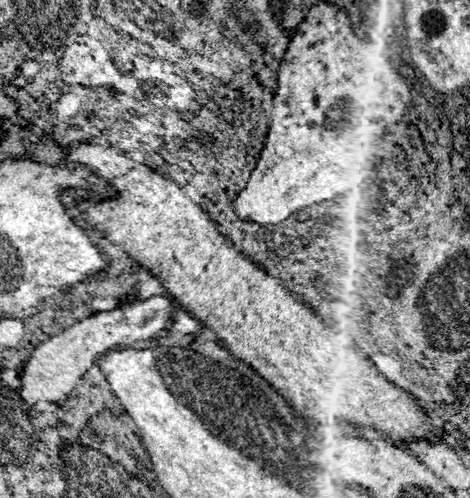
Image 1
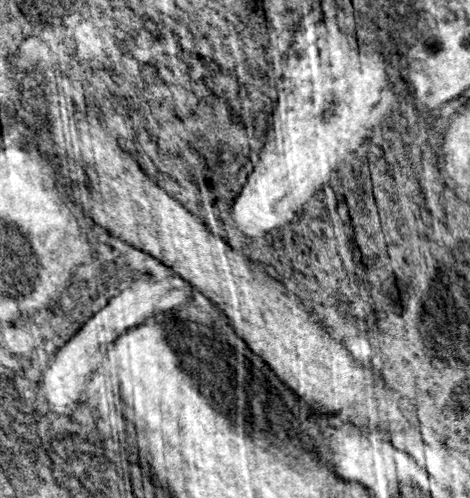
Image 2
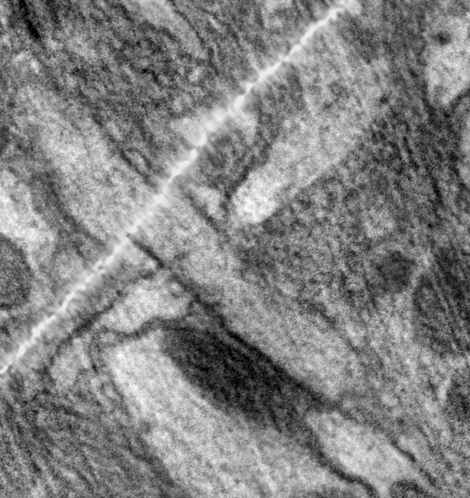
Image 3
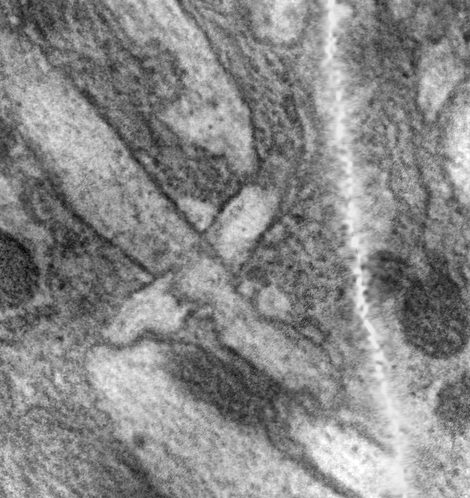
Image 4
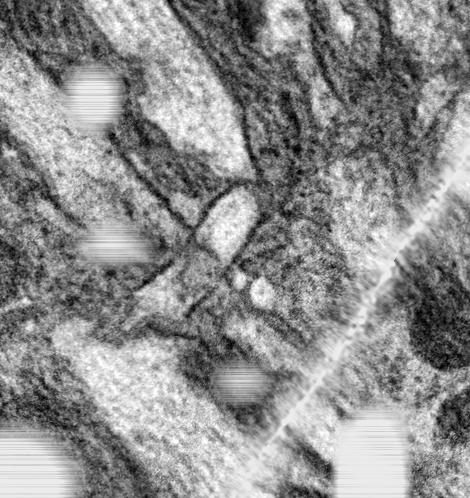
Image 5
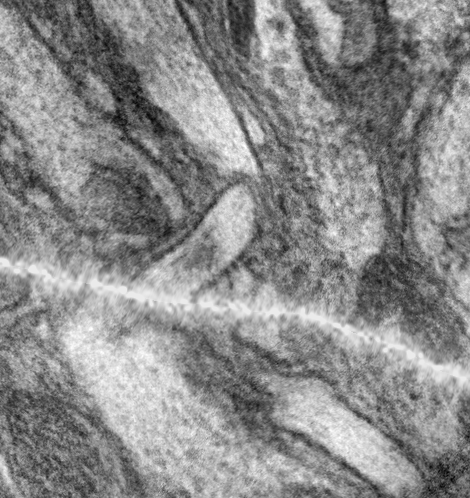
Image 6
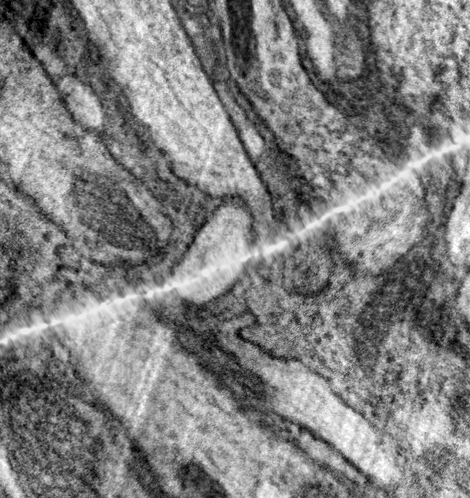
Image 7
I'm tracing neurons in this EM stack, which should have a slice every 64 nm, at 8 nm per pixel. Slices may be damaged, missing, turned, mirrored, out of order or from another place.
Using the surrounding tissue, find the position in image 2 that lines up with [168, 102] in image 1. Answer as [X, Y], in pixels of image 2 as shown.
[166, 92]

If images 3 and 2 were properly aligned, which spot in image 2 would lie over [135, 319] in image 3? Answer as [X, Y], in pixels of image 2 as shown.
[133, 310]

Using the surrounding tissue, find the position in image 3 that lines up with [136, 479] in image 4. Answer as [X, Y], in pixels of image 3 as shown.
[142, 465]

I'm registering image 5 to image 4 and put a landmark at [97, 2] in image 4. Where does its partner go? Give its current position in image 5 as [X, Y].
[85, 5]

